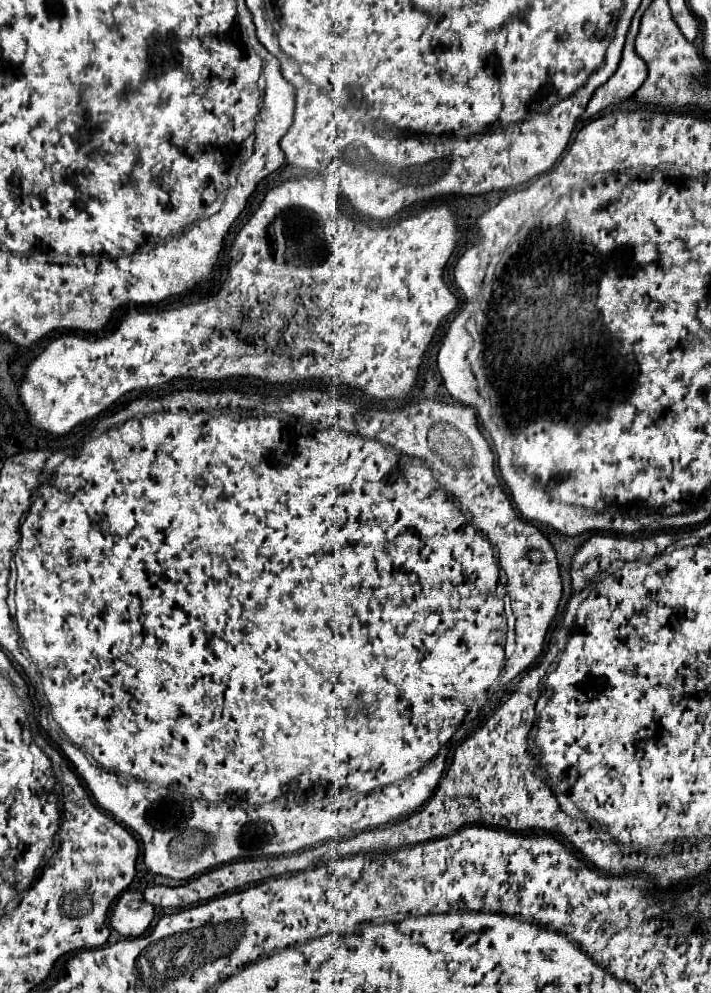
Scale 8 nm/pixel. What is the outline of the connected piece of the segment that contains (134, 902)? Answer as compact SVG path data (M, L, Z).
M125 891L113 907L111 927L123 937L139 937L153 921L153 915L153 905L139 891Z

